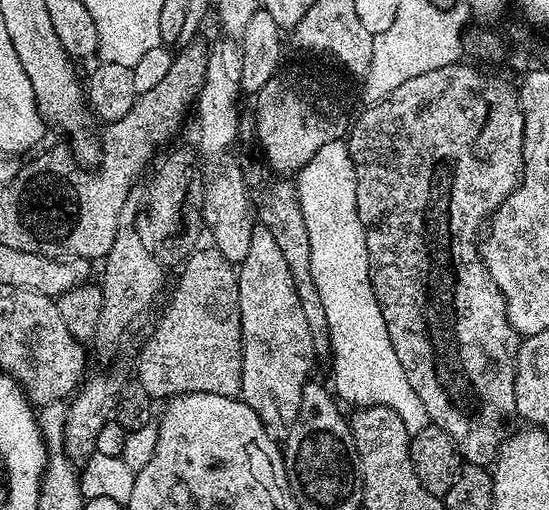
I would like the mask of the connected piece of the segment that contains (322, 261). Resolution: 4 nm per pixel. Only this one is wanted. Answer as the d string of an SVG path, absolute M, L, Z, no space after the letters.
M347 141L322 144L308 163L300 167L294 185L309 232L310 272L326 308L331 342L331 385L335 393L345 403L353 402L356 408L385 406L398 412L398 420L406 424L409 436L422 432L422 428L430 425L426 407L418 400L418 392L410 388L402 364L398 364L398 352L394 352L394 344L390 344L386 320L382 320L372 291L366 236L362 220L358 220L356 173Z

